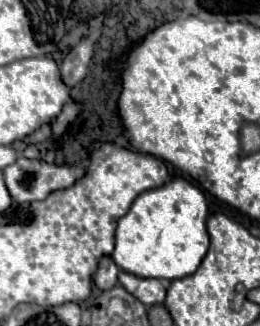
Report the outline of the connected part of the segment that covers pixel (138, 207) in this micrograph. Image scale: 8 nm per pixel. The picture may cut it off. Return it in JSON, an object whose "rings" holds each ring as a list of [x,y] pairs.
{"rings":[[[173,178],[165,186],[147,190],[135,198],[135,202],[131,204],[131,210],[117,224],[115,250],[111,258],[121,270],[137,278],[157,278],[157,280],[171,282],[171,280],[191,276],[199,268],[209,248],[209,236],[207,236],[205,222],[207,222],[207,202],[205,202],[203,192],[185,178]]]}

